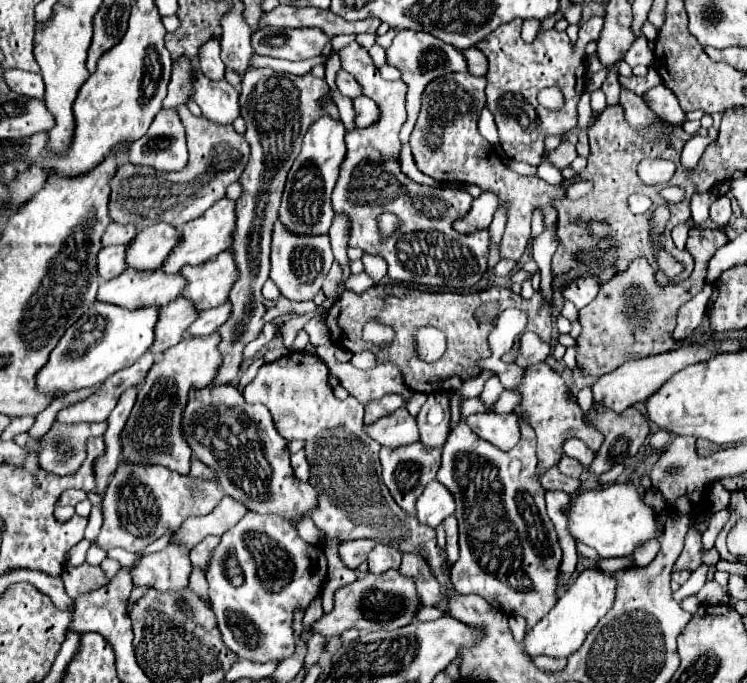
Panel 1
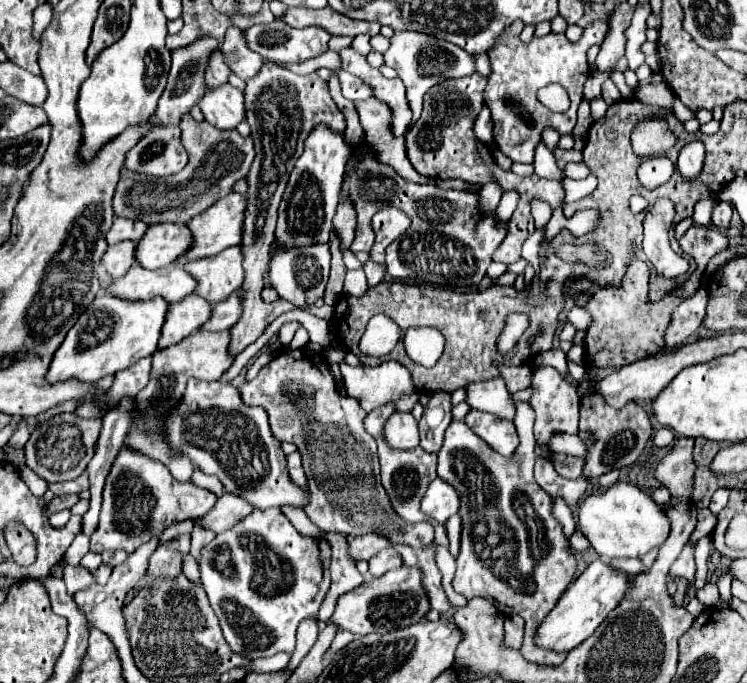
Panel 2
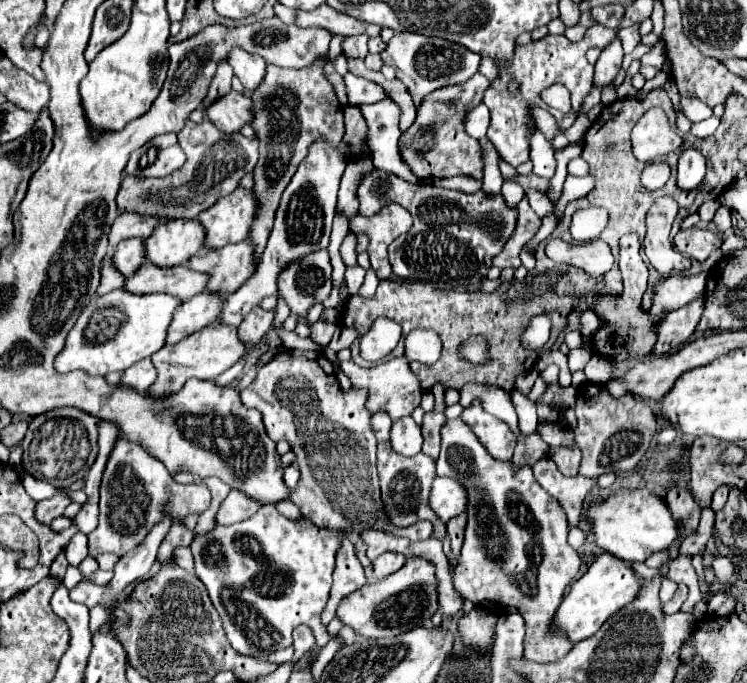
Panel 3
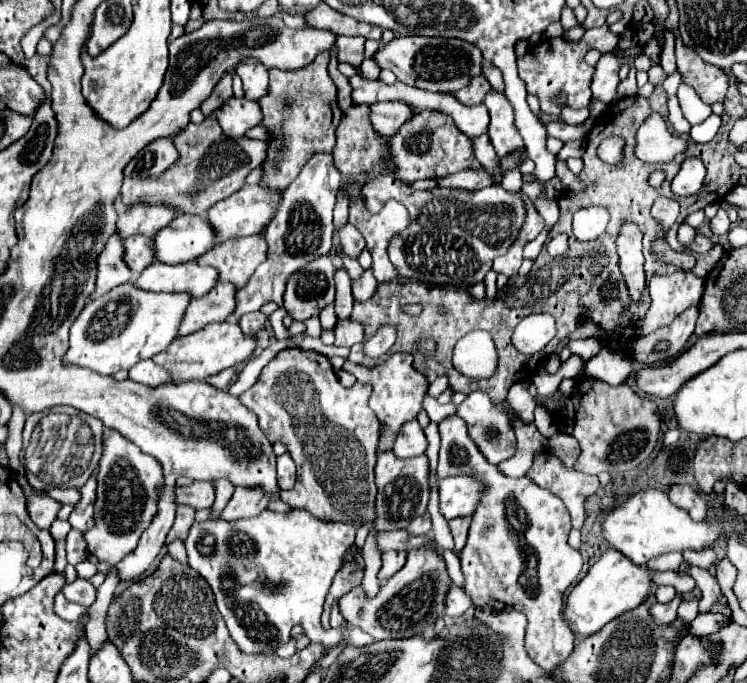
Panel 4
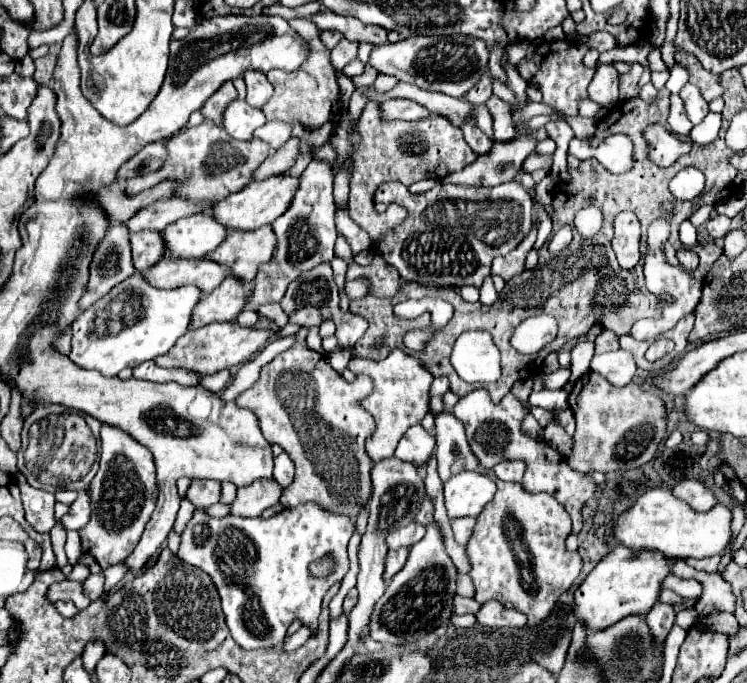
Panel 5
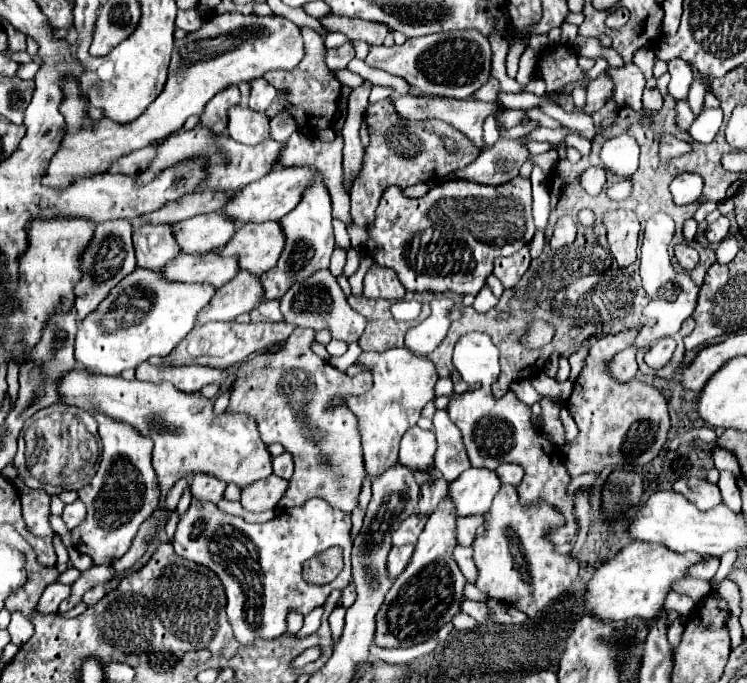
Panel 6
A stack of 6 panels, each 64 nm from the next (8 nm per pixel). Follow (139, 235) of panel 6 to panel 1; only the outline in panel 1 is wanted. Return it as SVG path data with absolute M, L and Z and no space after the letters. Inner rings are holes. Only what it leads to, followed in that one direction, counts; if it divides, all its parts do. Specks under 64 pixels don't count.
M120 244L120 246L106 246L100 250L98 254L98 272L104 280L116 278L118 274L122 274L128 264L126 264L126 252L128 252L128 244Z

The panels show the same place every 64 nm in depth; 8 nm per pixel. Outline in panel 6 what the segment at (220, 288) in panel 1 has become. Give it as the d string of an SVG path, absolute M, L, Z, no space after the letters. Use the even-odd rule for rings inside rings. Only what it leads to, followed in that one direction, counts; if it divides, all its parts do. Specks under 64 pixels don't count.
M242 222L232 242L226 244L220 254L238 256L242 270L262 274L278 264L284 246L286 234L280 222Z

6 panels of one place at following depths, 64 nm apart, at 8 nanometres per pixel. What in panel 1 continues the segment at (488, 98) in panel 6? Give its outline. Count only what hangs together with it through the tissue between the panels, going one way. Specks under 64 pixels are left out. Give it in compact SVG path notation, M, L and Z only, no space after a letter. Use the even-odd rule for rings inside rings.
M446 74L430 86L426 86L422 94L422 110L418 122L410 134L410 148L414 162L420 172L438 180L438 182L460 182L460 184L476 184L482 190L492 190L500 196L500 204L508 202L508 224L504 238L500 242L500 258L520 260L526 252L526 242L530 238L530 220L532 210L542 208L546 216L546 226L556 222L556 206L554 202L564 196L562 186L552 186L538 176L520 176L502 164L496 150L478 134L476 122L480 110L486 106L486 78L472 74Z

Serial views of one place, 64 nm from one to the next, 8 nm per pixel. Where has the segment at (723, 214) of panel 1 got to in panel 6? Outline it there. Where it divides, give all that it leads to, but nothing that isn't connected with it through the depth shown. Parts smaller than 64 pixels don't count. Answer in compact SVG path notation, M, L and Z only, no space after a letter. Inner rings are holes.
M720 216L714 224L710 224L710 226L706 228L706 240L708 240L710 244L722 242L722 240L728 236L728 228L730 228L728 218L726 218L726 216Z

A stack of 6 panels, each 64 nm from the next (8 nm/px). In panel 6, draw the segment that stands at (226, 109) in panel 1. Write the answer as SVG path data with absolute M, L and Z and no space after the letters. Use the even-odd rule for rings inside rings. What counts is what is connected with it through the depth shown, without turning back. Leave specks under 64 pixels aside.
M234 106L228 114L228 136L240 144L260 144L270 136L270 118L246 106Z

